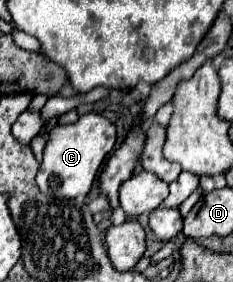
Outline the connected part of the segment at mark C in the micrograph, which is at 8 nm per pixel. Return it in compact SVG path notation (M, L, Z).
M98 113L80 115L76 123L56 125L50 129L44 145L44 159L36 175L36 183L42 193L54 197L86 197L98 177L98 171L116 145L116 127Z

